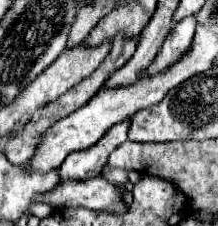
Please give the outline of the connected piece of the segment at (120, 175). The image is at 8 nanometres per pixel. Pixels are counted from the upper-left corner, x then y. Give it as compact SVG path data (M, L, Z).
M104 168L102 176L108 178L108 182L114 182L116 186L124 186L128 182L128 174L124 170L108 170L108 168Z

